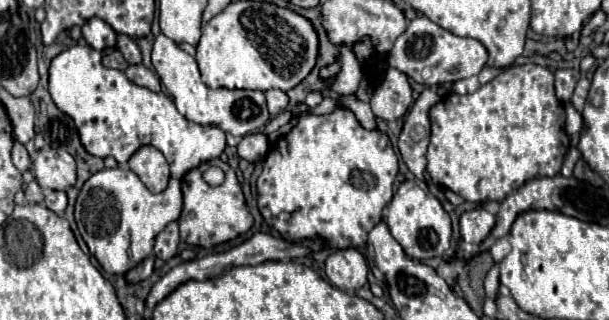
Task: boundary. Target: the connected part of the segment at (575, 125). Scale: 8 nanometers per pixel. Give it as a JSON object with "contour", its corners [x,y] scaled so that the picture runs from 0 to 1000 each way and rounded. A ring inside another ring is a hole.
{"contour":[[[928,322],[928,347],[931,347],[931,384],[928,384],[928,403],[931,403],[931,422],[938,428],[938,453],[947,459],[951,428],[954,428],[954,416],[961,409],[961,378],[957,378],[954,353],[951,353],[938,322]]]}

